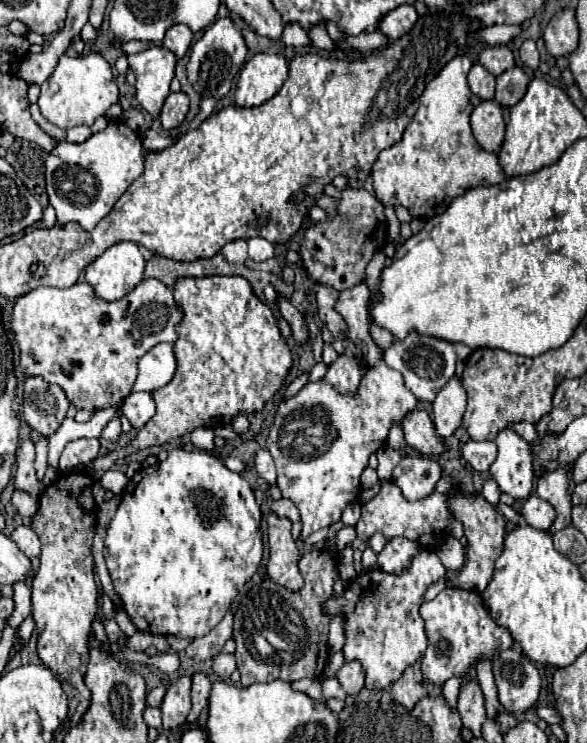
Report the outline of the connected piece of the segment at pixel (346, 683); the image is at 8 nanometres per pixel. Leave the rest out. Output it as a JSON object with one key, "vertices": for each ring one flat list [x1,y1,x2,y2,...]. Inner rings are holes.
{"vertices":[[356,659,344,663,344,665,340,667,340,671,336,673,336,677,338,677,340,685,344,687,344,691,346,691,348,695,358,695,360,689,364,687,364,679,366,679,362,663,356,661]]}

